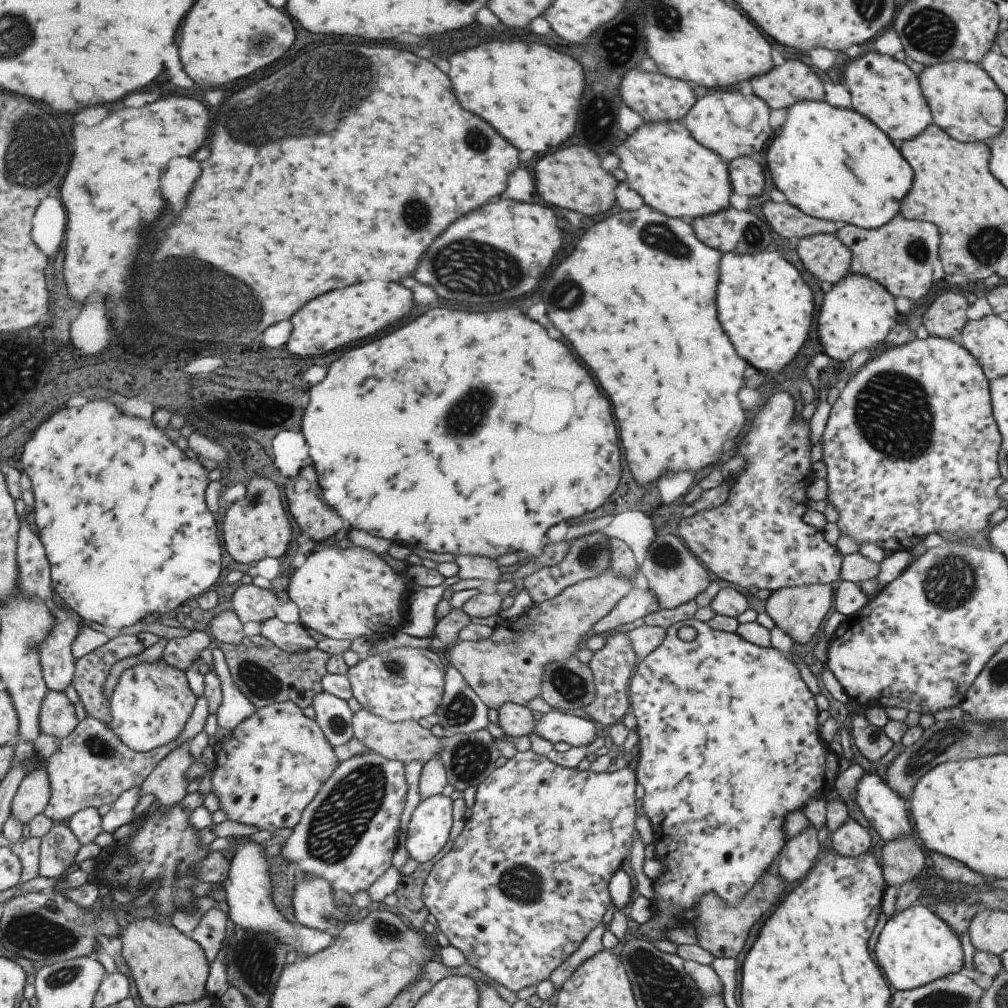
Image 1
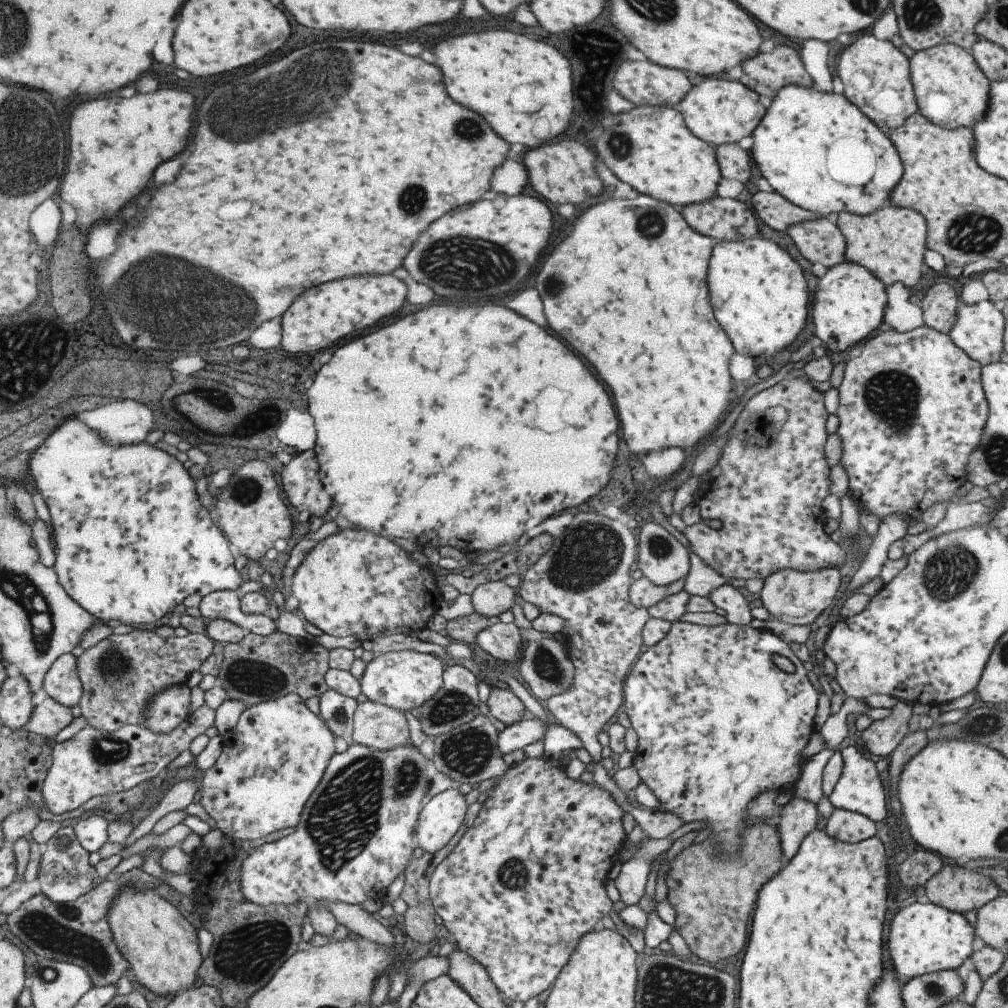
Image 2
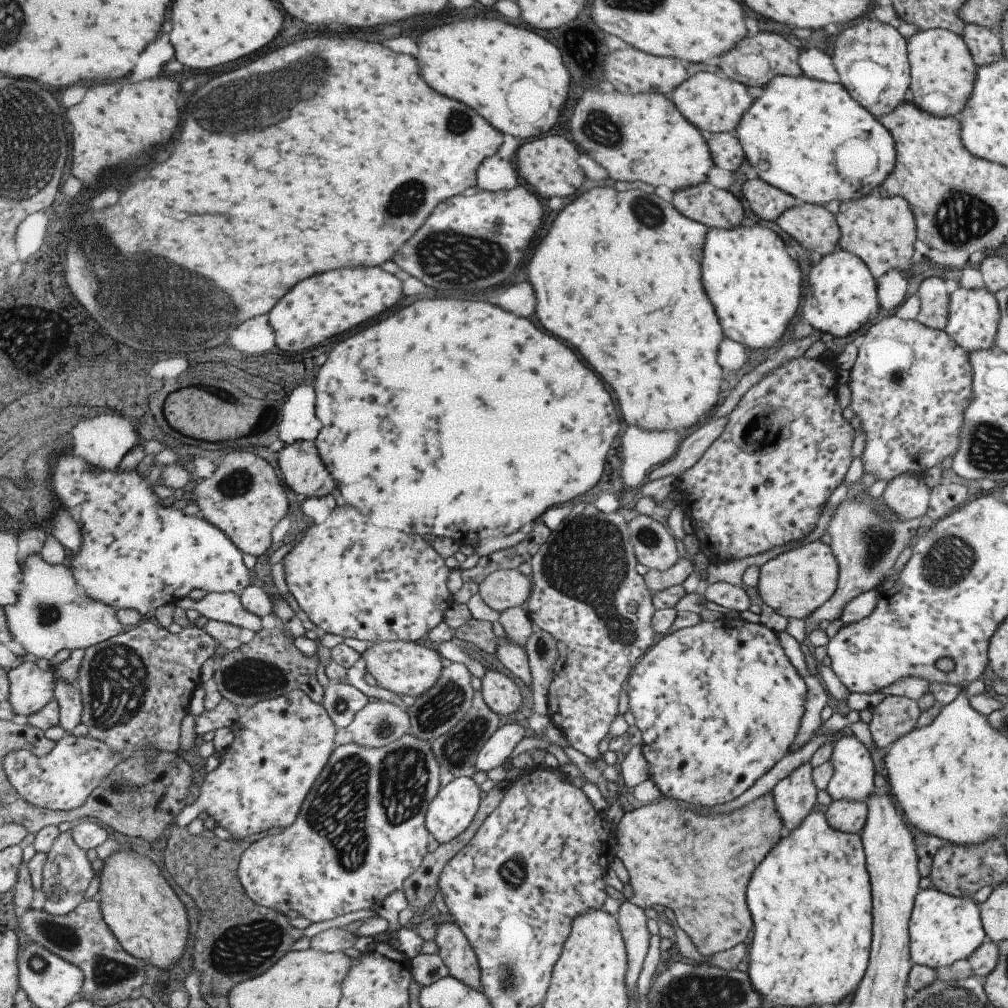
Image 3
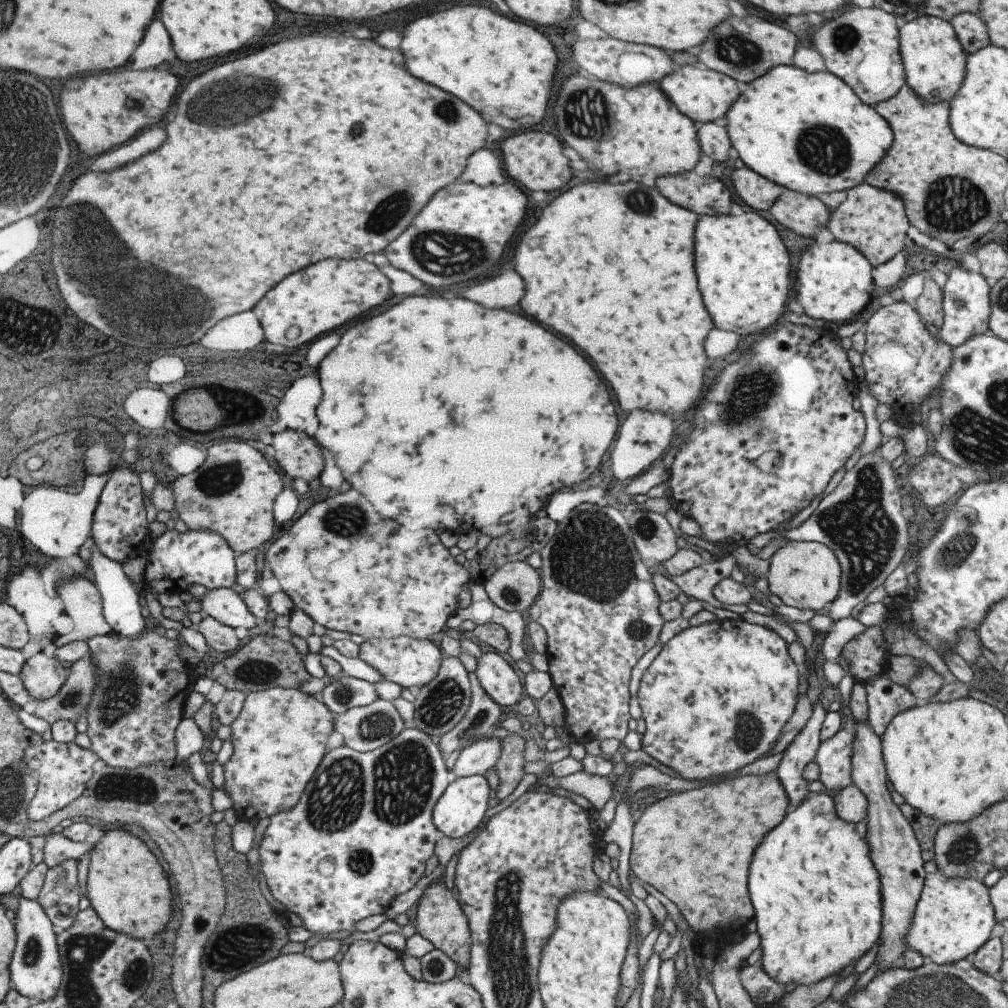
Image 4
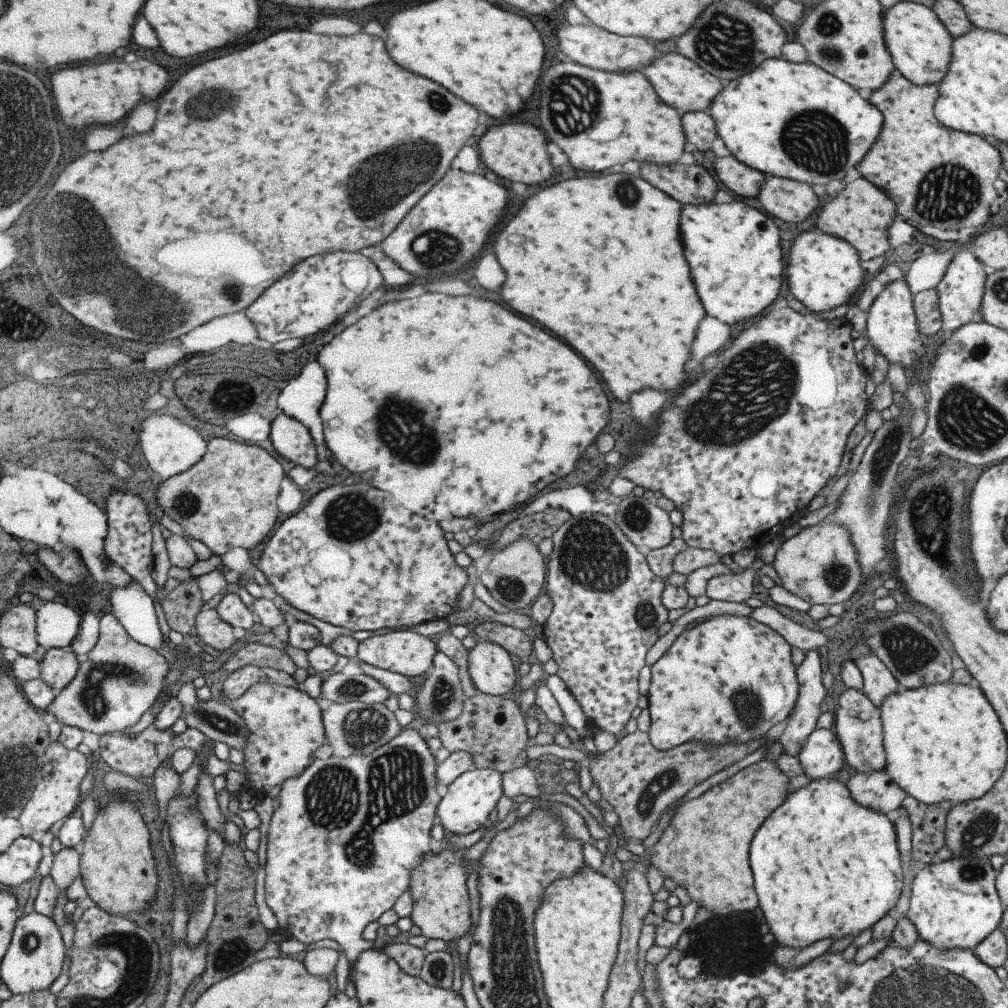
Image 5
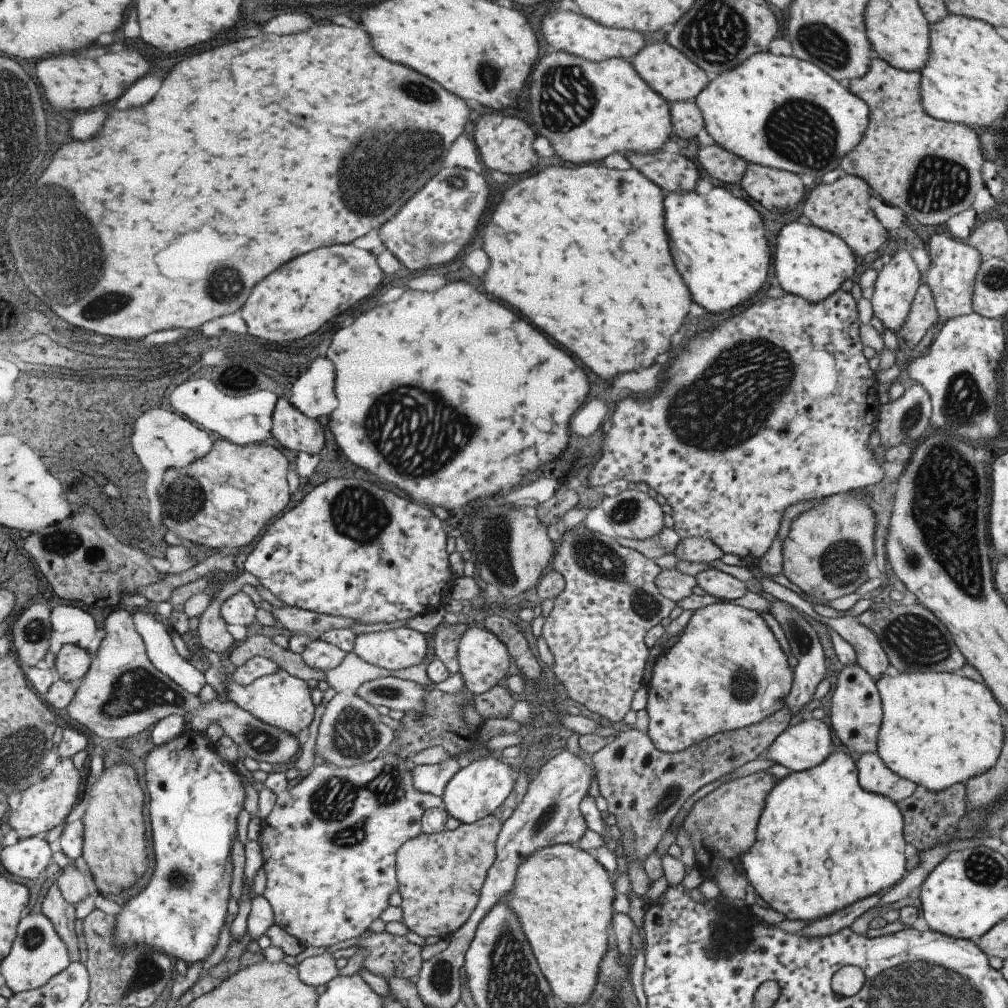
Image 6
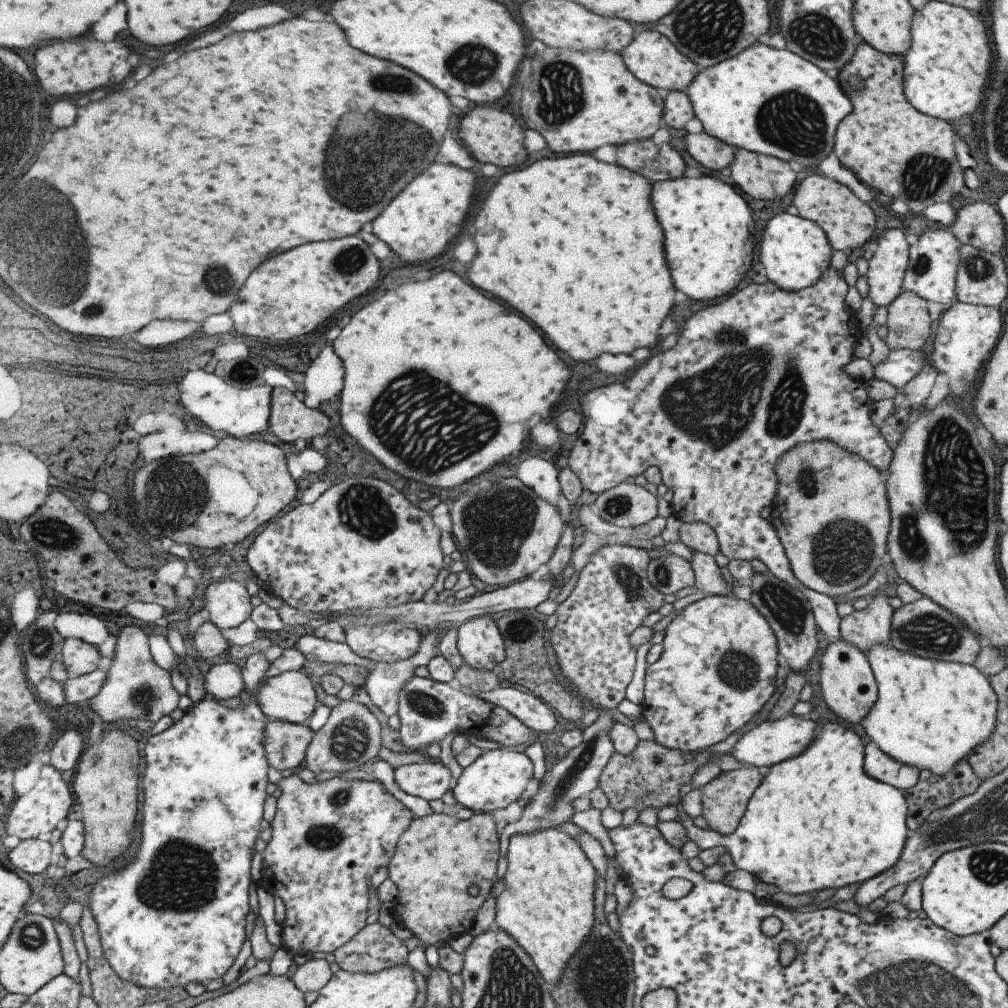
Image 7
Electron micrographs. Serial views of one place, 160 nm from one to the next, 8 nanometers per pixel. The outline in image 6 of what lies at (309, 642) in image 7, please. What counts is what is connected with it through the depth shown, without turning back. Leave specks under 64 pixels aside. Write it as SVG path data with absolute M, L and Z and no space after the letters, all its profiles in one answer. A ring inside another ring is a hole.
M323 638L309 643L302 652L305 662L317 671L333 670L346 657L346 652Z

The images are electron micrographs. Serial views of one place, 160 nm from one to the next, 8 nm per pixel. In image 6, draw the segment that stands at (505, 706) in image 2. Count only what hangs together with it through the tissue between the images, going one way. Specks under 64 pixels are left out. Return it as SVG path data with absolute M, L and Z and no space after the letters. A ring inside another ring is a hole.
M470 626L458 648L461 678L476 694L493 688L508 673L509 654L500 639L487 628Z

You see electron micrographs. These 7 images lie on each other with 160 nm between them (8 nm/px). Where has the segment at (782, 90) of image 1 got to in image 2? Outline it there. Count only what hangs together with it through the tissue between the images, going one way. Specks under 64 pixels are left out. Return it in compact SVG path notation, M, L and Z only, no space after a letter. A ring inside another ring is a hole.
M787 45L776 46L771 53L757 53L741 62L740 66L742 74L738 81L758 95L763 94L767 98L772 99L781 87L789 85L812 88L812 78L804 69L799 55Z

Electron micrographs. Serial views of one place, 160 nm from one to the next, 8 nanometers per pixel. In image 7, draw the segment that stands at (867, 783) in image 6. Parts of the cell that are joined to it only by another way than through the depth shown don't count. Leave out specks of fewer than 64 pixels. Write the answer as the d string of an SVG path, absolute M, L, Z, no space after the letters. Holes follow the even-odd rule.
M871 741L864 746L863 770L871 778L888 784L901 792L911 788L919 778L919 771L916 768L902 765L889 758Z

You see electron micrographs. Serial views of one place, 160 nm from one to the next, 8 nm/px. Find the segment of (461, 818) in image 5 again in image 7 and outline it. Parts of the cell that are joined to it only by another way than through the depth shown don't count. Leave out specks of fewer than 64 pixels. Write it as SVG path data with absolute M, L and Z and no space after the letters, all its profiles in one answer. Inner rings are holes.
M508 747L484 751L477 760L462 770L452 792L455 800L464 808L469 808L475 813L495 812L505 808L525 790L531 772L533 772L531 762Z

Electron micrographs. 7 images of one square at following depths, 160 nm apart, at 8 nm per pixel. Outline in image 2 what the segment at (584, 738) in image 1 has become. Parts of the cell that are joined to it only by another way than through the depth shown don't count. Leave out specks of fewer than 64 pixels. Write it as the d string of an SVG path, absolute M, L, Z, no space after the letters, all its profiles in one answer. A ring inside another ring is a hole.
M536 717L528 720L521 719L521 722L506 726L498 732L496 743L502 756L505 753L521 749L531 742L543 740L547 730L547 721L537 719Z

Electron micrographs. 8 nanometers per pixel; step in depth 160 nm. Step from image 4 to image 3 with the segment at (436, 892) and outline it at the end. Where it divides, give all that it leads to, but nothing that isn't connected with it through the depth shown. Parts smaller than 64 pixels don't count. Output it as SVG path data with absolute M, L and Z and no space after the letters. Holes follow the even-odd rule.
M454 920L439 924L435 941L440 946L440 955L450 970L450 974L483 994L480 962L464 930Z

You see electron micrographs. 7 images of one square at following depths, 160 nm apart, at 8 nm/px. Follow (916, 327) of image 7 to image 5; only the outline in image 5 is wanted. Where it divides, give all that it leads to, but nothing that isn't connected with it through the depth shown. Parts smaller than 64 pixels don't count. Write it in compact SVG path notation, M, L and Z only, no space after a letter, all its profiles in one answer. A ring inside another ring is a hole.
M927 289L912 295L912 305L919 332L925 336L935 336L941 328L936 289Z

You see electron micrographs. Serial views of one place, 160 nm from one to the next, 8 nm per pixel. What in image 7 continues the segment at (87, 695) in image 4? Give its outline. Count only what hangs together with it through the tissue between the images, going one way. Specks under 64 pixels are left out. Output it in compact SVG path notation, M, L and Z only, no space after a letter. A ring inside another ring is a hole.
M133 624L124 626L117 638L115 656L106 672L105 684L99 694L89 701L90 709L111 726L121 720L150 720L156 723L173 714L173 710L179 708L181 695L174 687L172 674L155 662L150 649L150 635ZM269 719L267 724L267 747L268 761L271 766L278 771L289 769L292 772L301 767L306 761L307 751L311 742L313 742L316 732L307 724L298 725L281 719Z

